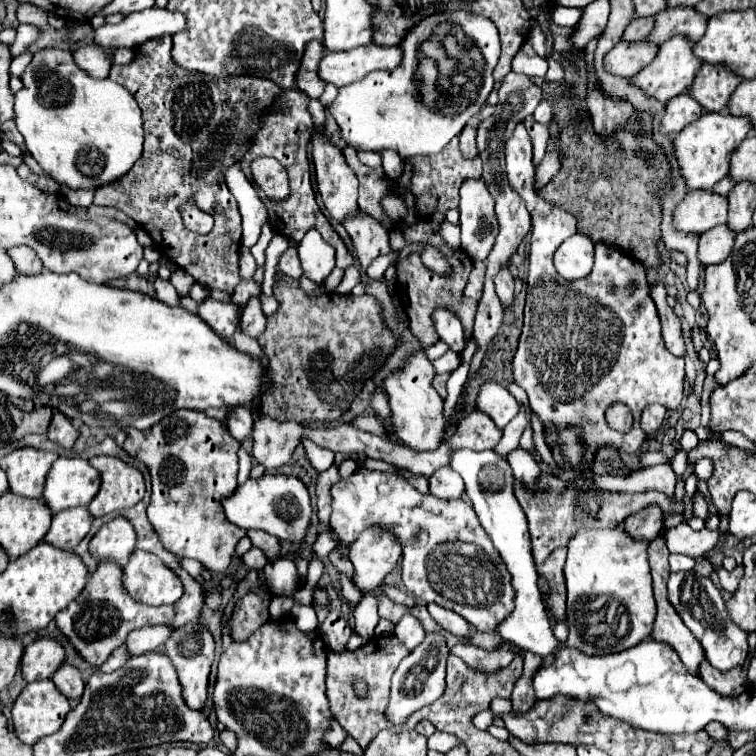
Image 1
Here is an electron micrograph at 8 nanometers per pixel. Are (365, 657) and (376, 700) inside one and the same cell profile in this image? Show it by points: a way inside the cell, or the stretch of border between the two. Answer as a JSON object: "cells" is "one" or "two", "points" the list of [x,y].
{"cells":"one","points":[[382,675]]}

